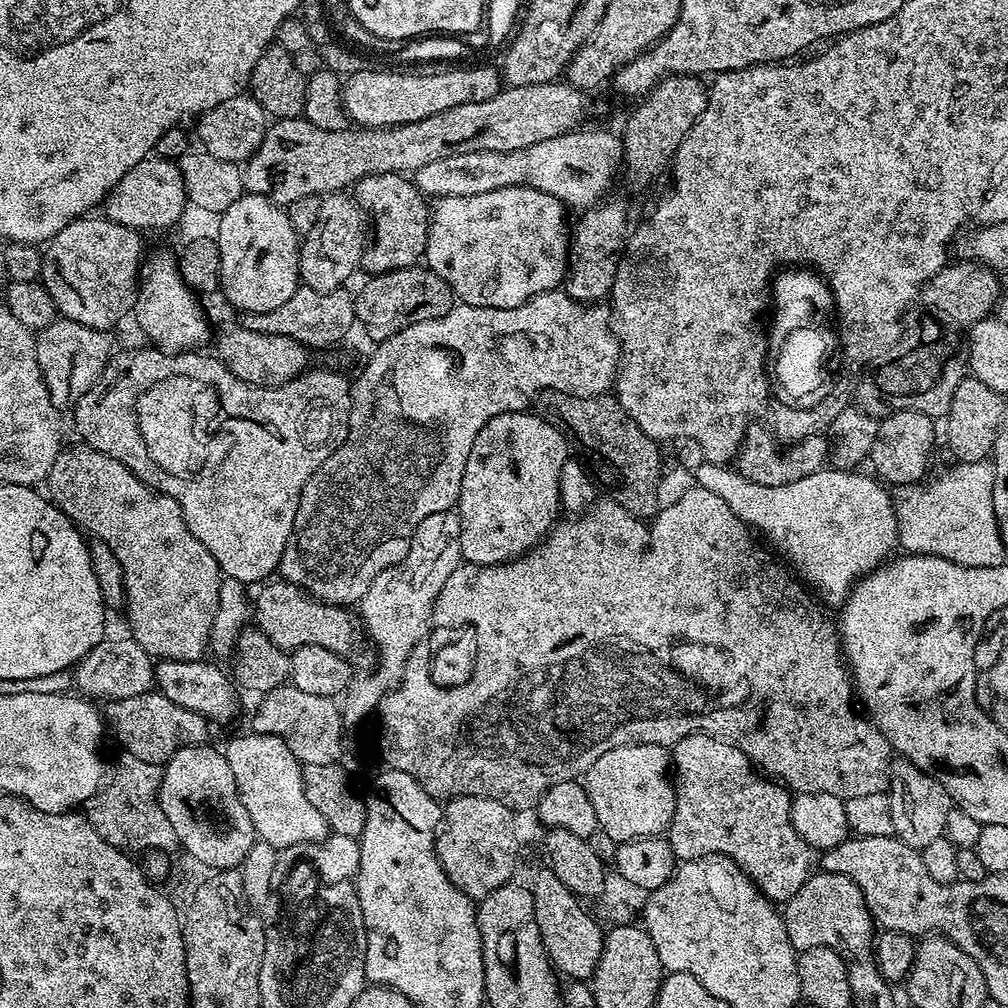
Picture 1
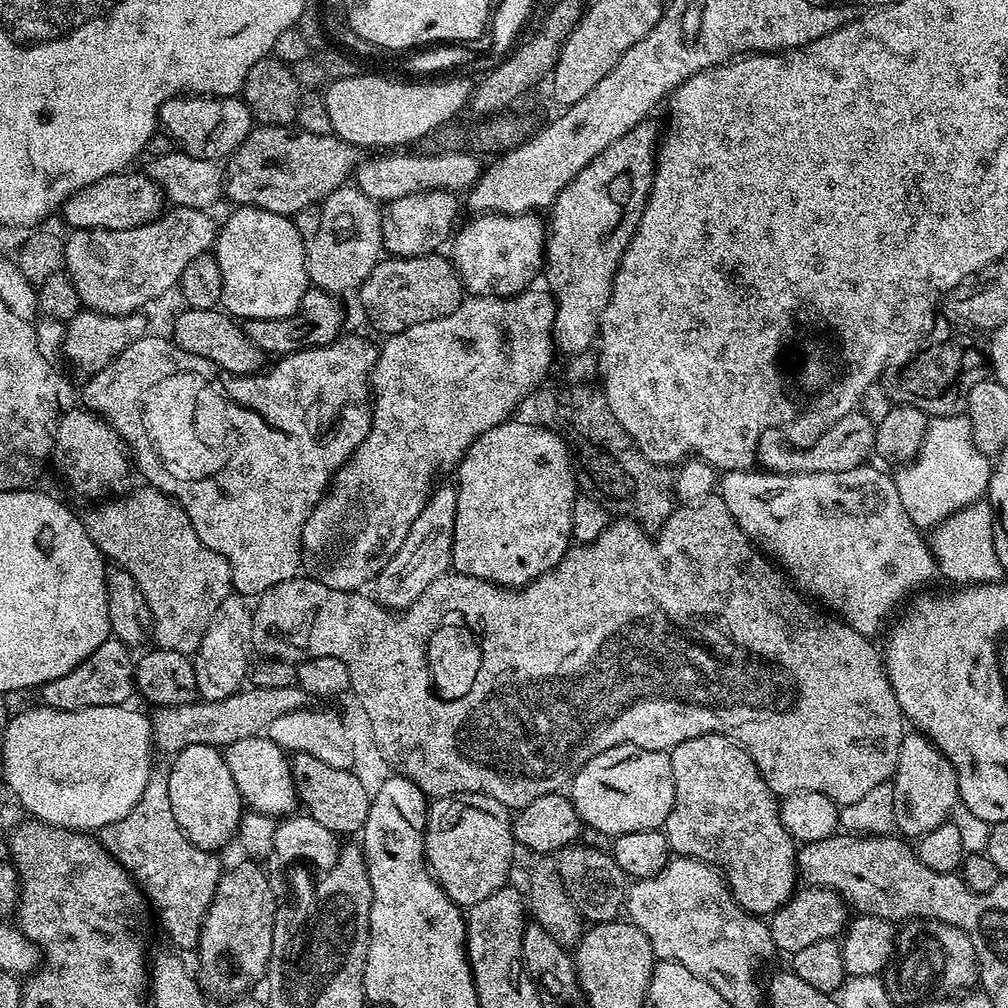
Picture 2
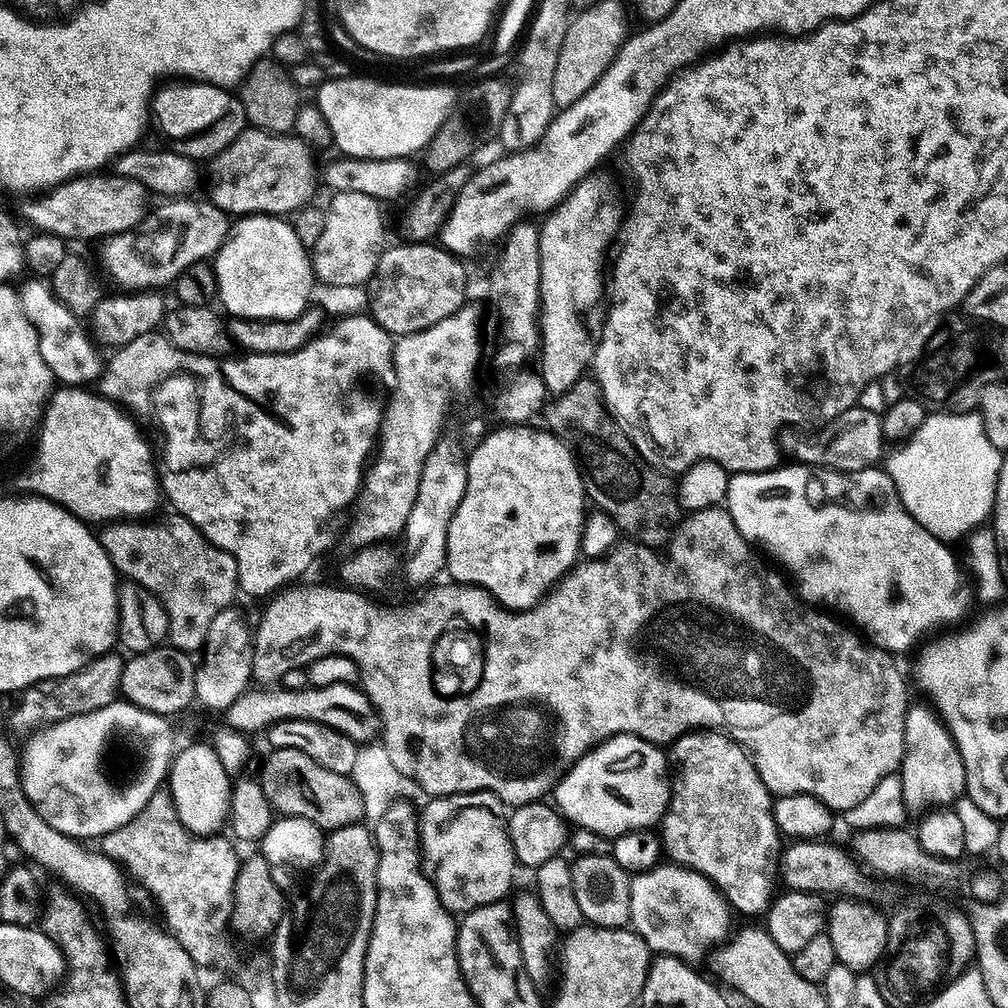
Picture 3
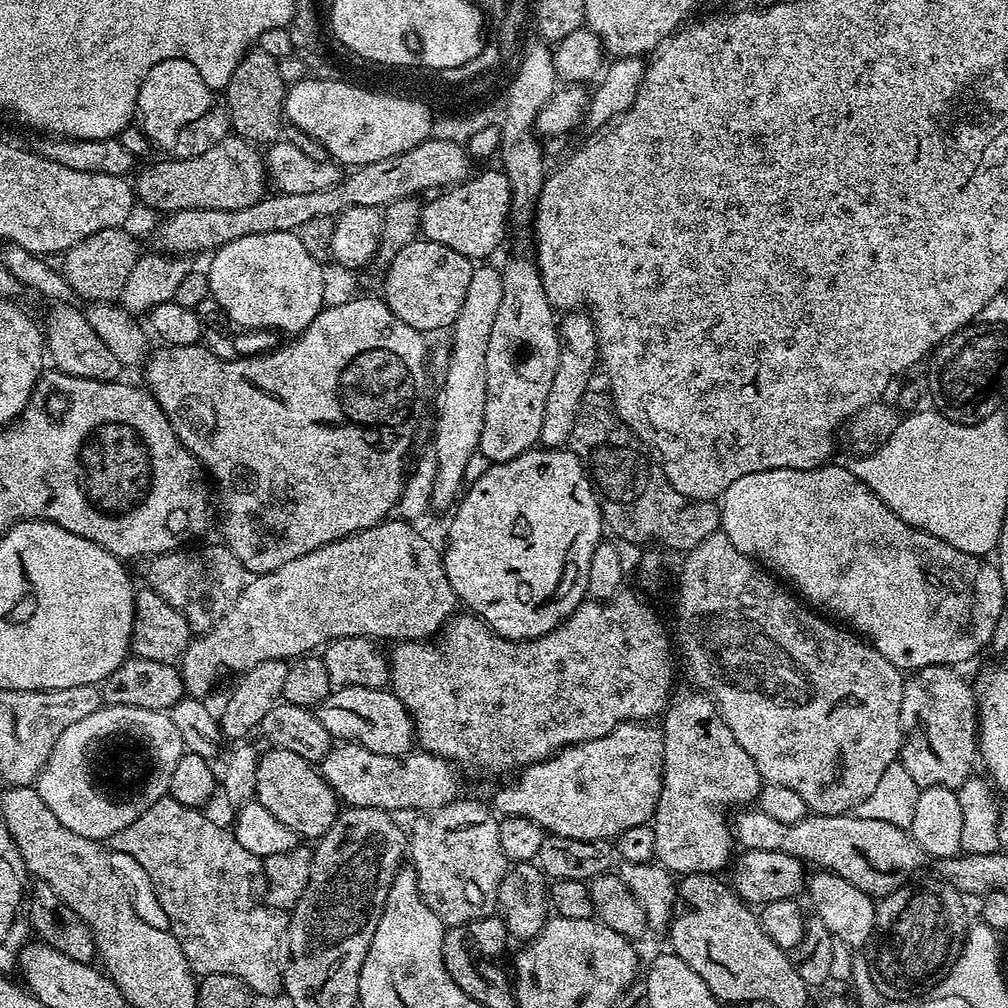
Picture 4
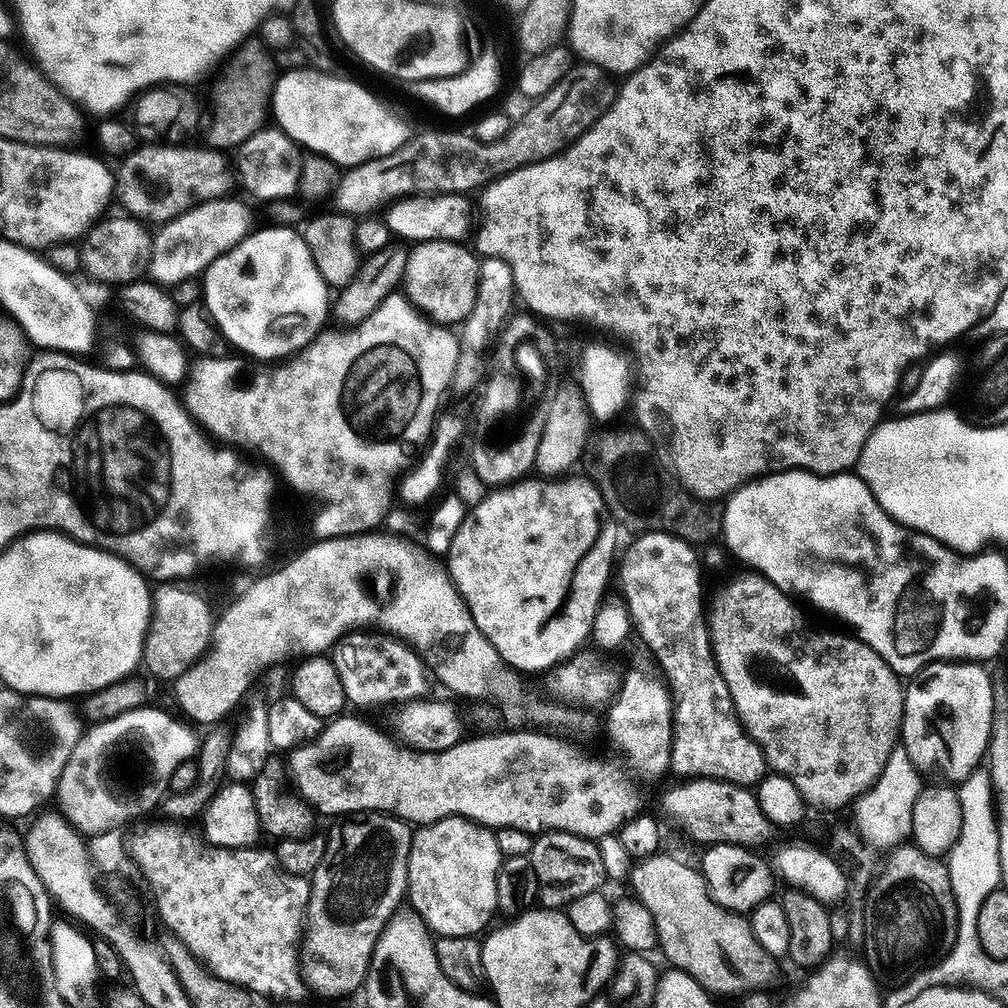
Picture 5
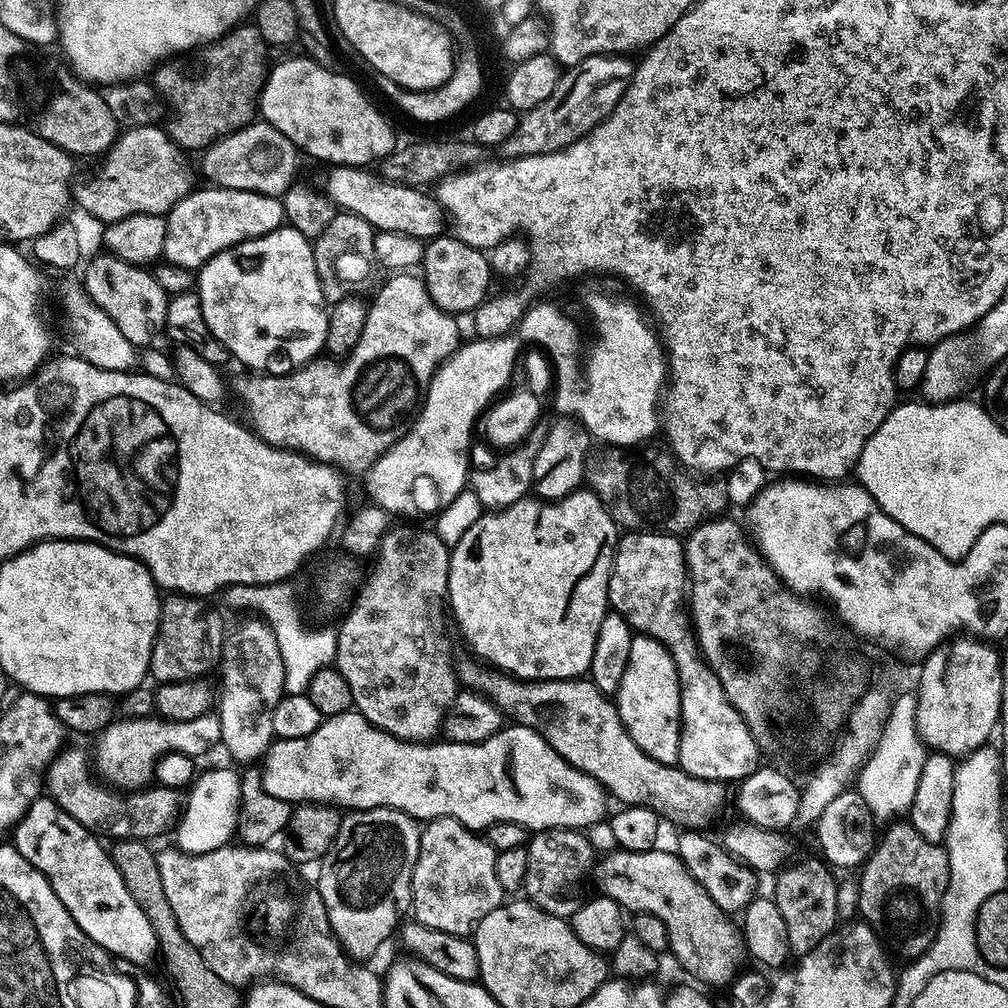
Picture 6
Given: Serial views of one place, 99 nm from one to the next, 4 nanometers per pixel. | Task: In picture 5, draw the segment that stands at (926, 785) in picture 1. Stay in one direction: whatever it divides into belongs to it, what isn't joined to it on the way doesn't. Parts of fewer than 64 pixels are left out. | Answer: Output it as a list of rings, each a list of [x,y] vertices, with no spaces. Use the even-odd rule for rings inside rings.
[[[937,662],[926,665],[923,670],[916,673],[907,681],[904,690],[904,720],[900,724],[900,740],[906,754],[910,754],[910,762],[919,768],[921,773],[937,772],[940,776],[945,776],[945,781],[959,782],[969,776],[970,773],[977,771],[981,767],[988,750],[988,740],[992,737],[992,711],[994,710],[994,698],[992,697],[992,678],[989,669],[980,662]]]

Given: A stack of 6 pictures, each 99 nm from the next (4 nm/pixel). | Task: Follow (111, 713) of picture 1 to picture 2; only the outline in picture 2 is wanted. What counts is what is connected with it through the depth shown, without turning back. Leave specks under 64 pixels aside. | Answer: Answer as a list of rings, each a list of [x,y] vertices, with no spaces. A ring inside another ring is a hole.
[[[248,686],[220,701],[197,698],[191,704],[160,706],[153,711],[156,713],[151,713],[150,716],[152,743],[159,751],[161,748],[169,754],[181,752],[190,746],[210,746],[224,750],[234,742],[267,733],[274,718],[282,718],[282,714],[290,714],[305,707],[309,700],[310,697],[299,686],[291,688]]]

